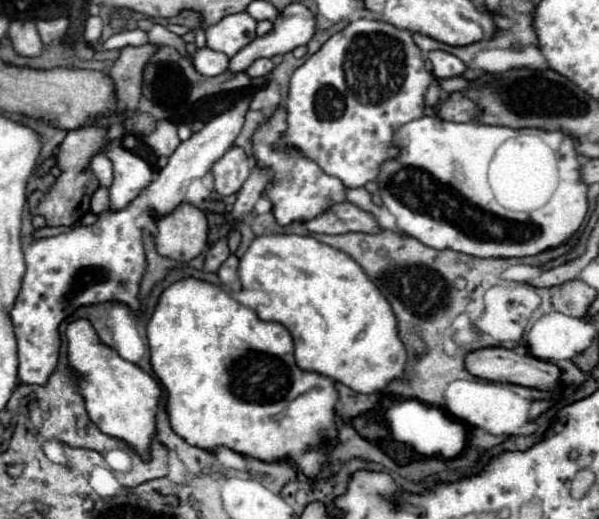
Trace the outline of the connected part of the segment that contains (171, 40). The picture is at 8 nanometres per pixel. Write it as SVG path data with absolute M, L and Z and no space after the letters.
M153 24L153 28L147 32L147 36L149 36L149 42L151 42L151 44L155 44L155 46L165 46L165 44L169 44L169 46L177 48L183 56L187 56L183 38L179 38L179 36L173 34L173 32L169 32L165 26Z

